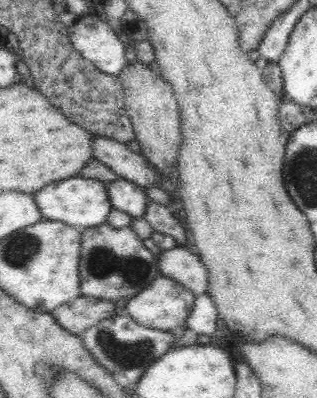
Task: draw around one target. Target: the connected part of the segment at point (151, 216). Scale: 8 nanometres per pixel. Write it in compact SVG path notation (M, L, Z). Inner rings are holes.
M148 200L145 203L143 216L149 222L153 231L171 236L178 244L185 243L186 224L173 214L169 206Z

